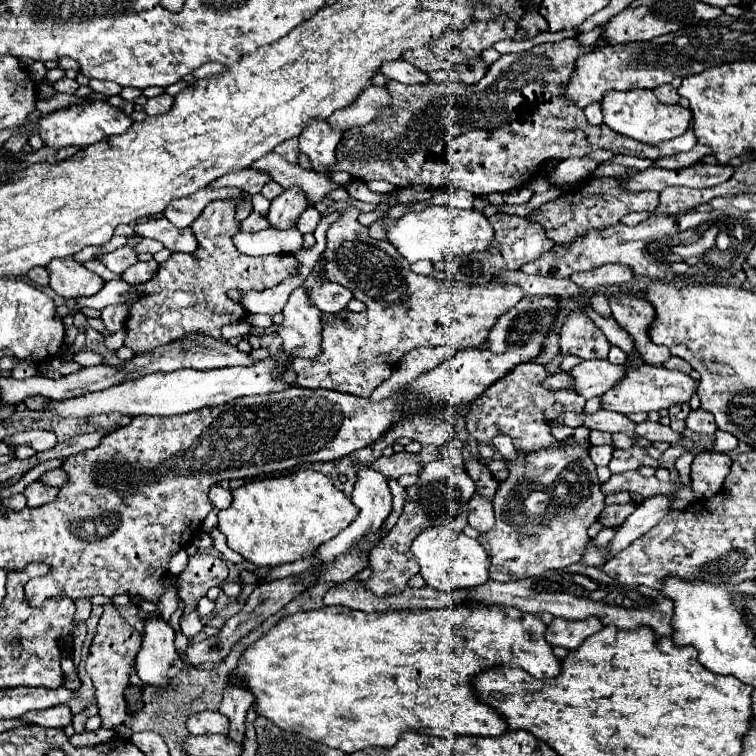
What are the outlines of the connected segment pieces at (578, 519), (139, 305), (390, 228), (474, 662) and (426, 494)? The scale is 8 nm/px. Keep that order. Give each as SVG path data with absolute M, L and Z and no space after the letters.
M577 427L573 431L573 443L563 441L561 449L537 449L537 453L517 451L517 459L507 463L509 477L499 483L493 497L495 525L489 533L481 533L477 541L485 547L491 567L489 577L493 581L517 581L527 577L537 577L547 569L561 569L571 563L579 563L585 555L589 535L587 529L599 517L605 507L605 495L601 493L601 483L597 479L595 463L589 457L589 429Z
M229 199L211 201L193 221L191 229L197 235L197 249L193 253L171 253L169 259L159 265L153 279L135 285L135 289L141 291L141 299L127 303L129 319L125 323L127 335L123 343L133 349L135 355L145 355L189 333L205 333L213 339L223 339L221 327L241 321L247 315L241 303L227 297L229 289L265 291L299 273L299 261L289 253L249 257L237 251L233 235L241 229L241 221L235 219L235 205Z
M429 205L425 211L411 211L387 225L387 239L409 261L427 259L431 263L445 261L451 255L469 255L473 251L485 251L493 239L493 227L487 217L475 209L455 209L449 205Z
M458 605L453 608L409 609L409 611L389 611L389 613L363 613L347 607L321 607L315 611L297 611L295 615L283 617L279 623L275 623L265 635L261 635L253 645L249 645L243 651L237 667L231 673L231 681L245 685L253 693L257 715L267 717L279 729L301 733L313 741L319 741L343 753L353 753L365 747L393 747L399 741L401 733L405 731L417 731L417 733L421 731L427 735L441 735L441 737L457 737L457 735L497 737L507 731L507 725L491 707L477 701L471 689L471 677L497 663L511 663L511 661L521 663L521 667L527 669L537 679L555 677L561 669L561 661L553 655L551 645L543 639L543 633L545 633L545 623L541 621L539 615L525 613L515 607L501 607L501 605Z
M449 459L427 463L419 475L419 481L407 489L407 501L399 521L389 531L385 541L371 551L369 561L373 577L369 579L367 587L379 597L403 591L407 587L407 581L419 573L419 565L411 553L411 541L427 527L445 525L461 511L467 511L469 507L467 503L473 497L473 493L475 493L475 483L461 465L453 465Z

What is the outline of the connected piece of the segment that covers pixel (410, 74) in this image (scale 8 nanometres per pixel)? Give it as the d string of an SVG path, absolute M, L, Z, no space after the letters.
M403 59L387 61L385 65L381 65L379 73L385 75L385 77L389 77L389 79L395 79L399 83L405 83L405 85L415 85L415 83L427 83L429 81L423 71L419 71L417 67L409 65Z

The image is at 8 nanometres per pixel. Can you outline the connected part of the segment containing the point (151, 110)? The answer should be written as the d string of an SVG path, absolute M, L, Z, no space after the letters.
M163 93L163 95L159 95L159 97L149 99L149 101L143 105L143 109L145 109L147 115L163 115L163 113L167 113L167 111L171 109L171 105L173 105L173 97L167 95L167 93Z

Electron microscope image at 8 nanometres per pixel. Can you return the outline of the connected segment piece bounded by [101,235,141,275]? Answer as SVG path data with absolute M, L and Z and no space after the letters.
M139 235L131 237L131 239L127 241L127 245L125 245L125 247L115 249L115 251L111 251L111 253L107 253L107 255L101 259L101 263L103 263L109 271L122 275L125 269L129 269L131 265L135 265L135 263L137 263L137 253L133 251L133 245L135 245L139 239L141 239Z

